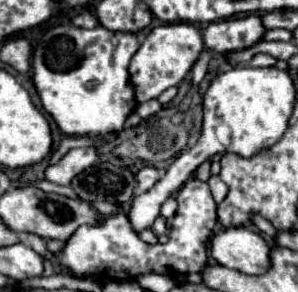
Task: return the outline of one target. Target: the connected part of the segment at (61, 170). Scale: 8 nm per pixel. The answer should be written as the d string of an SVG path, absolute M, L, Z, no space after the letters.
M93 146L85 148L71 148L55 166L49 166L45 170L45 178L49 182L55 182L59 186L67 186L79 172L89 168L99 160L97 150Z

